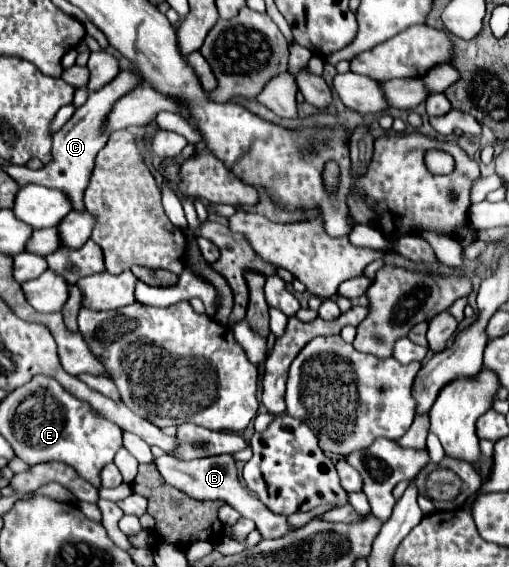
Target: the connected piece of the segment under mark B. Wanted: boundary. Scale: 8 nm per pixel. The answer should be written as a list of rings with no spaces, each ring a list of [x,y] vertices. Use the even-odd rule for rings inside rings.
[[[232,455],[204,457],[204,459],[194,459],[188,463],[174,461],[172,457],[158,457],[154,461],[156,461],[158,471],[164,475],[164,479],[170,485],[174,485],[176,489],[184,491],[186,495],[190,495],[194,499],[220,499],[220,501],[232,505],[242,517],[248,517],[256,523],[256,529],[262,533],[264,539],[278,539],[278,537],[284,537],[290,531],[294,531],[292,525],[286,525],[288,521],[284,515],[276,515],[276,513],[268,511],[268,507],[264,507],[264,503],[260,503],[258,498],[238,481],[238,469],[236,469],[236,461]]]

